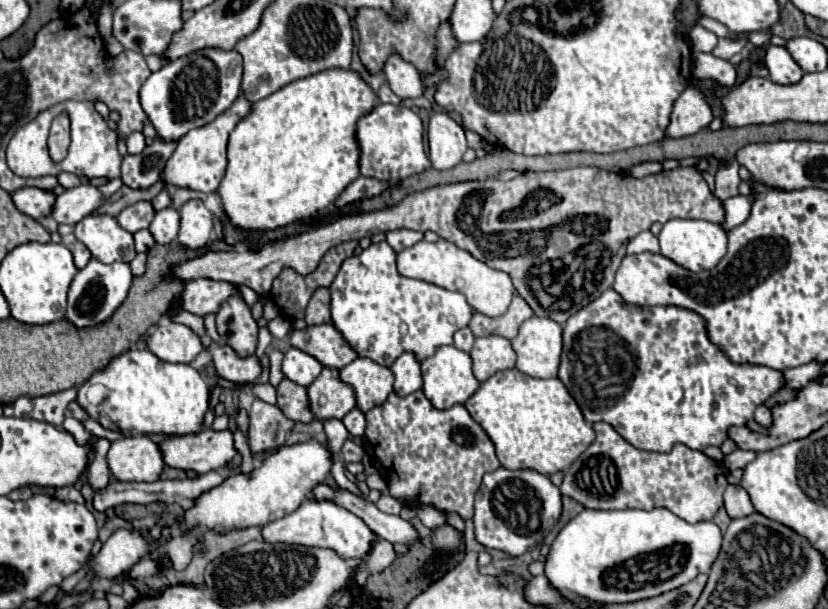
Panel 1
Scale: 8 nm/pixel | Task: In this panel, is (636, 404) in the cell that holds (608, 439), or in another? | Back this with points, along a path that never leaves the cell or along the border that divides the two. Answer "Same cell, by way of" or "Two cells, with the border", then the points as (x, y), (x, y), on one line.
Two cells, with the border (592, 425), (595, 422), (607, 422), (607, 424), (613, 426), (619, 436), (622, 436), (635, 448), (651, 452), (668, 453)

